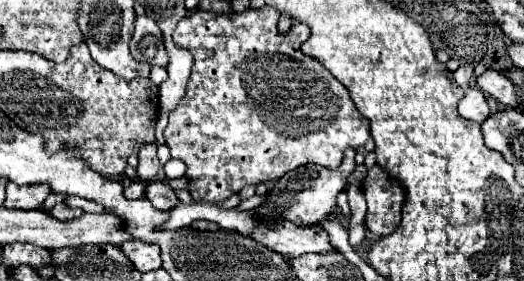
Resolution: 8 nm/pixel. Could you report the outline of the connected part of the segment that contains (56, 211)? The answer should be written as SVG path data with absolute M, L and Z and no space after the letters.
M57 204L55 208L51 208L51 214L53 214L55 218L59 218L59 220L71 220L71 218L75 218L75 216L81 216L83 212L81 212L79 208L67 208L67 206L63 206L63 204Z

